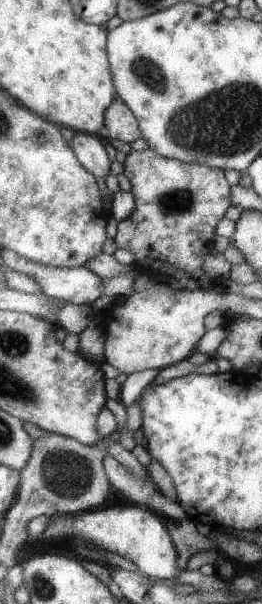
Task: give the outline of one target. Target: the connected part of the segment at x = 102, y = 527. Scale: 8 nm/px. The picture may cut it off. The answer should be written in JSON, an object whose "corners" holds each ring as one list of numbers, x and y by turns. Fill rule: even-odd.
{"corners":[[127,501,105,509,96,508,75,514,52,516,51,523,44,531,47,541,68,541,81,539,109,553,117,554,135,564,146,576,160,580,175,579,181,575,179,552,171,533,162,517,149,508]]}

